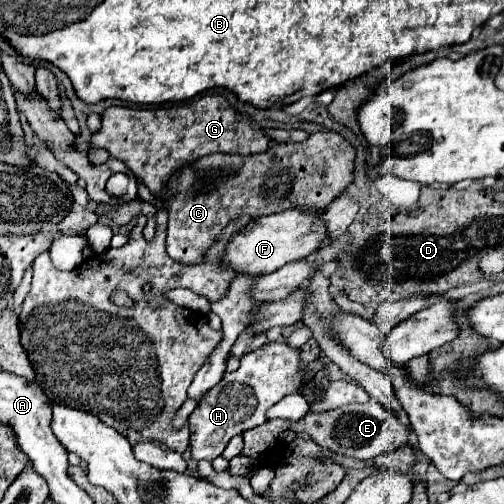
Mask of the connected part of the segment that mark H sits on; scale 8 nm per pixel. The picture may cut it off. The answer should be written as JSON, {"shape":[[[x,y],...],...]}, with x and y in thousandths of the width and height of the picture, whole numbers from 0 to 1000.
{"shape":[[[530,679],[518,690],[486,702],[478,710],[478,726],[466,738],[450,738],[427,770],[419,770],[407,782],[407,794],[391,802],[391,810],[375,825],[379,841],[379,905],[387,913],[415,913],[423,917],[431,905],[438,905],[438,889],[450,885],[450,877],[502,845],[518,845],[530,833],[530,813],[550,802],[569,782],[601,782],[617,798],[629,794],[633,774],[625,774],[609,758],[609,742],[597,730],[597,694],[585,687],[573,687],[569,679]]]}

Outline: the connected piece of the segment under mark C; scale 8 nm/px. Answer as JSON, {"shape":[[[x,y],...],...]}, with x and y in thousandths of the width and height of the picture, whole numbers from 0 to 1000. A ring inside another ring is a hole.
{"shape":[[[637,258],[593,286],[546,286],[522,306],[419,306],[367,333],[335,361],[335,381],[319,389],[335,421],[331,504],[367,524],[399,524],[407,500],[431,480],[438,456],[482,425],[498,433],[562,421],[581,405],[641,417],[700,361],[704,294],[673,266]]]}

